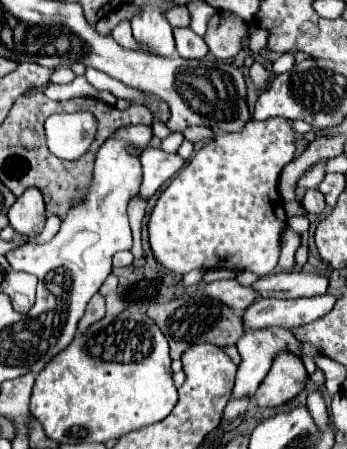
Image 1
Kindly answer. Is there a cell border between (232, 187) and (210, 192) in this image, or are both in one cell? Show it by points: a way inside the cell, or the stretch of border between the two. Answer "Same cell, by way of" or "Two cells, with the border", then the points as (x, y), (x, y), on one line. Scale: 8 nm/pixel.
Same cell, by way of (221, 194)

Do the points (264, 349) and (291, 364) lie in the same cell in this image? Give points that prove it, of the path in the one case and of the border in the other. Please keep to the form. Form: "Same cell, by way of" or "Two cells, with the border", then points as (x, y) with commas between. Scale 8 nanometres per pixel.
Two cells, with the border (255, 398), (256, 391), (260, 388), (262, 381), (271, 369), (274, 357), (280, 351), (288, 350), (292, 353), (300, 354)

